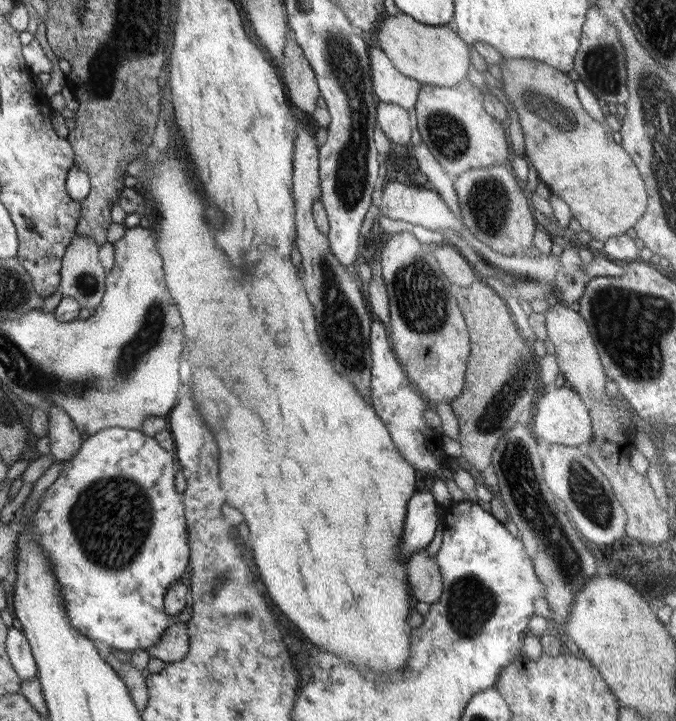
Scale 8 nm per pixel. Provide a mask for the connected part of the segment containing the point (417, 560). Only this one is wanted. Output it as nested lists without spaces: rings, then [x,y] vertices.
[[[426,549],[415,550],[406,560],[408,584],[410,590],[420,602],[432,604],[443,593],[443,578],[435,557]]]

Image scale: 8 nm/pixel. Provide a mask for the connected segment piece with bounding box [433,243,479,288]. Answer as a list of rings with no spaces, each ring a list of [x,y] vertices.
[[[435,245],[433,256],[453,286],[469,288],[479,278],[471,265],[452,245]]]

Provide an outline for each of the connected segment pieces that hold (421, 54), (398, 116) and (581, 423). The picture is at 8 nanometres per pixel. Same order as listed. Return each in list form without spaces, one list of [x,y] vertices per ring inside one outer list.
[[[401,11],[387,16],[381,23],[378,31],[379,45],[375,46],[383,50],[388,60],[392,61],[404,76],[417,80],[422,85],[450,88],[467,79],[471,63],[469,44],[448,25],[430,27],[416,22]]]
[[[377,103],[377,123],[389,140],[396,144],[410,142],[410,116],[408,111],[394,103]]]
[[[568,386],[551,387],[537,403],[538,411],[530,422],[532,433],[537,438],[549,442],[549,445],[584,447],[593,437],[593,422],[589,407],[584,404],[576,392]]]

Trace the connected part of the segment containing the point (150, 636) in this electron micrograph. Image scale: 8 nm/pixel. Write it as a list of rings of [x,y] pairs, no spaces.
[[[105,428],[84,440],[81,449],[72,457],[72,460],[63,462],[60,476],[48,488],[46,498],[32,518],[32,534],[36,536],[37,543],[47,552],[47,557],[52,562],[72,626],[84,633],[84,636],[89,637],[90,640],[106,642],[112,649],[122,650],[122,652],[132,652],[138,648],[147,651],[158,644],[169,626],[182,622],[178,615],[170,616],[165,611],[164,604],[164,597],[171,584],[181,580],[189,564],[189,532],[187,531],[185,506],[182,504],[182,494],[178,494],[174,486],[178,469],[176,457],[166,452],[154,437],[144,435],[141,430]]]

